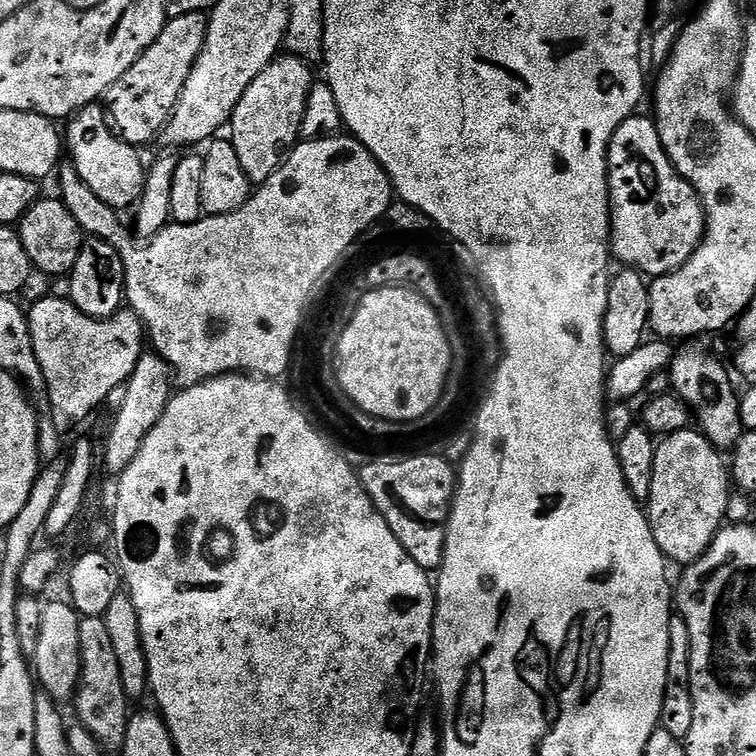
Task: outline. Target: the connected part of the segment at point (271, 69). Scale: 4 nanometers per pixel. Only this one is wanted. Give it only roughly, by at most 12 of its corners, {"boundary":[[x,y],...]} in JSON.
{"boundary":[[277,55],[246,86],[230,139],[249,185],[297,143],[314,83]]}

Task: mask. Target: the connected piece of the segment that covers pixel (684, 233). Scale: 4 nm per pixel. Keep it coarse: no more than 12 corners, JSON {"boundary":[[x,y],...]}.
{"boundary":[[651,115],[608,144],[610,252],[655,278],[704,236],[704,207]]}

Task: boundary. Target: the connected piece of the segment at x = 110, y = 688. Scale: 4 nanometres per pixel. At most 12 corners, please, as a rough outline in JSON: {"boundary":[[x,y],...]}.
{"boundary":[[99,616],[78,630],[75,719],[123,749],[130,702]]}

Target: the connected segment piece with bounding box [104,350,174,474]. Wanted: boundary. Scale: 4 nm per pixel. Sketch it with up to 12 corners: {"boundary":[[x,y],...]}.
{"boundary":[[145,351],[112,416],[104,468],[124,472],[158,426],[174,384]]}

